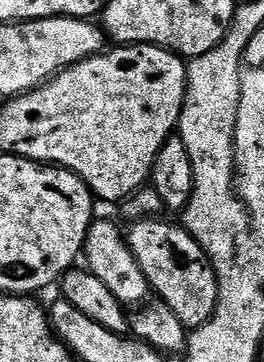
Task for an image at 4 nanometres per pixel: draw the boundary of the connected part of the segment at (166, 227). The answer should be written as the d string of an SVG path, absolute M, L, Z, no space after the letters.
M145 219L127 227L127 238L131 253L135 253L135 261L139 261L139 269L143 269L152 294L173 310L186 329L202 327L215 313L217 272L195 237L191 237L180 222Z

